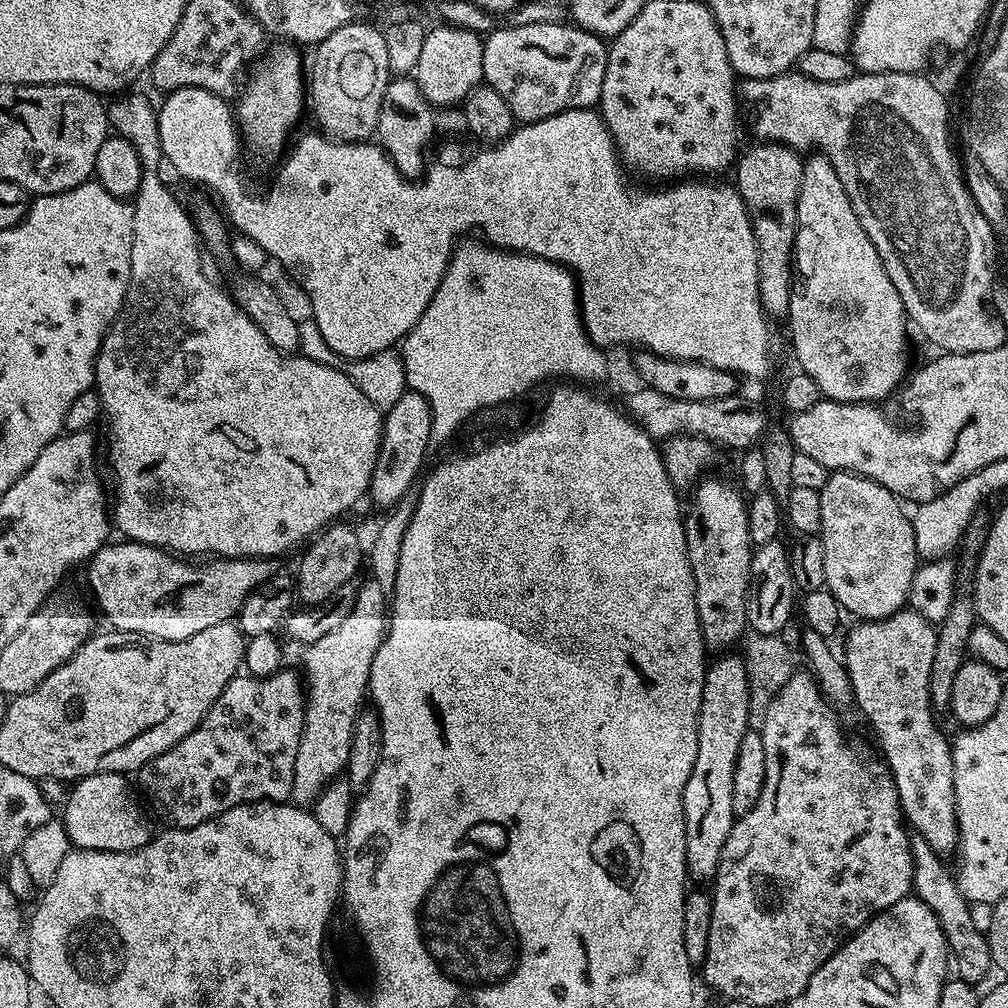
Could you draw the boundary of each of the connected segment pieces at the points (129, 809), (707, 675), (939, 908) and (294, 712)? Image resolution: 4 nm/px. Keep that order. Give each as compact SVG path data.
M99 772L77 781L67 802L62 819L69 841L78 848L105 849L107 852L130 852L150 838L140 808L130 792L129 780L123 773Z
M724 654L721 660L707 665L704 673L704 693L698 714L698 754L694 770L684 787L684 825L686 826L687 875L693 880L711 881L720 865L720 851L737 815L734 810L734 762L738 742L749 731L748 682L744 661L739 655Z
M913 835L912 841L912 892L917 900L921 900L938 918L944 930L944 937L948 943L950 964L955 975L969 986L980 986L988 976L988 971L993 971L994 965L990 946L985 933L974 926L972 912L968 900L961 894L959 885L948 873L943 864L941 855L928 845L926 838Z
M277 670L269 672L266 676L250 676L247 674L238 674L226 686L226 690L222 690L222 694L214 702L214 706L210 706L210 710L202 718L200 725L190 734L186 734L186 738L182 738L182 742L178 742L170 750L166 750L162 754L158 754L158 758L154 758L149 764L142 765L138 769L138 777L140 776L140 788L144 791L146 799L152 803L152 808L165 820L165 825L173 828L193 828L202 822L212 819L219 812L230 810L239 804L252 804L255 800L274 800L284 802L292 796L292 783L294 782L294 774L296 773L296 759L298 758L298 746L300 739L304 733L304 706L306 703L306 688L300 685L300 676L296 672L284 672L285 670Z

